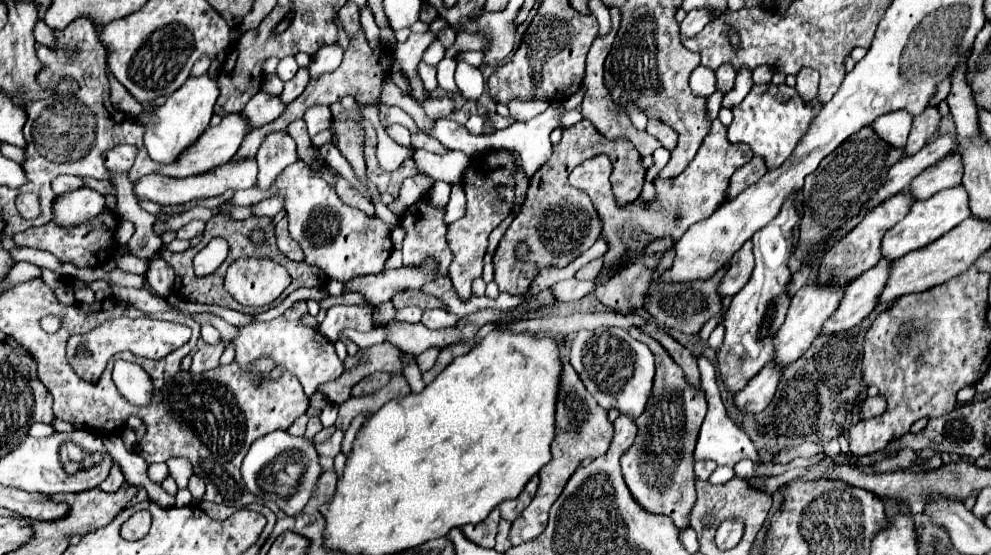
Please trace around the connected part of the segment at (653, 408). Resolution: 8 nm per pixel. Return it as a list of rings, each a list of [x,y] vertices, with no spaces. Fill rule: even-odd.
[[[636,325],[630,327],[630,335],[646,343],[654,353],[656,377],[646,411],[634,419],[638,425],[638,437],[628,453],[622,455],[622,473],[634,499],[640,501],[644,509],[668,515],[676,527],[688,527],[688,513],[696,499],[692,453],[700,425],[706,417],[706,399],[702,391],[684,381],[684,371],[654,337],[648,337],[648,333]]]

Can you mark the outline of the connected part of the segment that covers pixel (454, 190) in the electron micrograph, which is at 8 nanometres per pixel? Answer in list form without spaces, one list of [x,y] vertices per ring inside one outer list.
[[[462,185],[460,187],[452,187],[450,193],[450,201],[446,205],[446,223],[454,223],[456,219],[464,217],[464,209],[466,209],[466,196]]]

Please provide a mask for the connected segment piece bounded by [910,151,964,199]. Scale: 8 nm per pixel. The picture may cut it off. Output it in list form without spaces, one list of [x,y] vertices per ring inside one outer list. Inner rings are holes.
[[[956,151],[940,159],[936,165],[924,169],[924,173],[920,173],[910,183],[910,191],[914,199],[928,199],[942,189],[956,187],[962,181],[962,173],[964,173],[964,163],[960,161],[960,153]]]

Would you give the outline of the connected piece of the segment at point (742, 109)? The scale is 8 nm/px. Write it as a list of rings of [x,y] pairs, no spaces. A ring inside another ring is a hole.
[[[764,83],[754,85],[744,101],[732,109],[732,115],[734,119],[728,127],[728,139],[732,143],[746,141],[752,147],[754,155],[766,161],[766,169],[776,169],[794,153],[800,139],[808,133],[816,117],[816,109],[814,103],[806,103],[794,87],[786,83]]]

